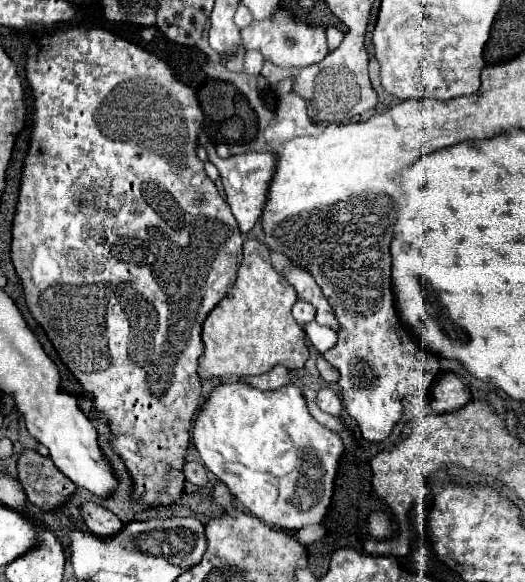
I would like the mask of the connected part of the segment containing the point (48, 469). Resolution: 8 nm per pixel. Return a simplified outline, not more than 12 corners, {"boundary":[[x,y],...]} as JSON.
{"boundary":[[23,451],[19,481],[33,505],[49,511],[73,481],[37,451]]}

